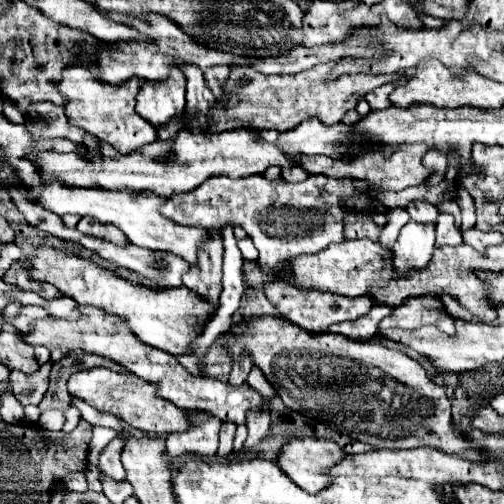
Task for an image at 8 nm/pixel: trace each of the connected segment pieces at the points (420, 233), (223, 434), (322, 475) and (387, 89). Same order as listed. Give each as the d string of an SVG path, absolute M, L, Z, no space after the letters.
M410 220L394 244L394 266L396 276L406 276L410 270L428 266L436 240L436 224L420 224Z
M222 422L222 428L220 428L220 448L218 448L218 458L224 460L224 458L232 452L234 432L236 432L236 424L232 424L232 422Z
M292 438L278 450L276 464L302 490L316 494L330 484L326 468L340 462L342 452L326 438Z
M386 84L386 86L380 86L380 88L372 90L372 92L368 92L364 98L368 100L368 104L370 104L372 110L382 110L382 108L390 106L388 96L390 96L392 90L394 90L394 84Z

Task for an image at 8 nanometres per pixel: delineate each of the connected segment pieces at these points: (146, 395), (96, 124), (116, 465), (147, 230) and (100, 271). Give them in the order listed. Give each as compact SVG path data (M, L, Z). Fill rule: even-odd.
M90 368L80 370L70 376L68 380L68 392L86 404L94 406L100 412L114 414L116 418L124 420L126 424L146 430L150 436L168 436L172 432L182 432L190 426L190 412L176 408L172 402L160 398L156 394L156 384L138 380L130 374L120 374L108 368Z
M68 66L60 80L60 94L64 96L66 116L72 126L86 130L88 134L108 142L114 150L128 154L140 148L142 144L150 144L156 140L156 128L146 122L140 114L136 114L136 92L140 90L140 80L130 78L124 84L108 84L98 80L84 66Z
M118 434L118 436L114 436L114 438L110 440L110 444L104 446L104 450L102 450L100 456L98 456L98 462L100 462L102 472L104 472L106 476L116 478L116 480L124 480L124 478L126 478L124 466L122 466L122 462L120 462L120 454L122 454L122 450L124 450L124 444L126 444L124 436Z
M54 180L48 182L48 192L38 194L40 206L54 214L78 214L78 216L94 216L102 224L114 224L118 226L126 238L136 244L150 250L164 250L170 254L176 254L184 258L188 264L196 264L196 244L206 238L204 228L190 228L180 226L174 220L168 220L160 214L160 204L166 200L152 194L152 192L118 192L118 190L104 190L104 188L64 188L64 184L56 184Z
M40 244L38 250L22 262L34 282L48 282L56 286L64 296L70 296L76 304L96 306L108 314L116 314L126 320L128 328L136 338L152 348L160 348L170 352L172 356L192 354L192 340L204 332L204 324L210 316L216 314L216 306L200 300L186 286L178 288L158 288L158 286L142 286L134 284L90 260L78 258L68 252L60 252L52 246ZM196 324L200 328L196 328Z

